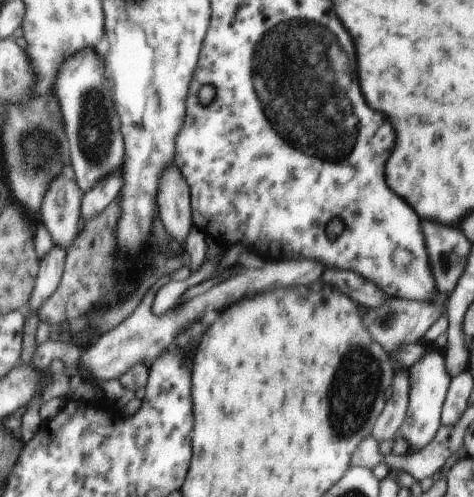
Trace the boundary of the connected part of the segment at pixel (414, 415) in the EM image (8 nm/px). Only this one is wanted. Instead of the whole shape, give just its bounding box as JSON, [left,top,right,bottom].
[397,345,451,455]

